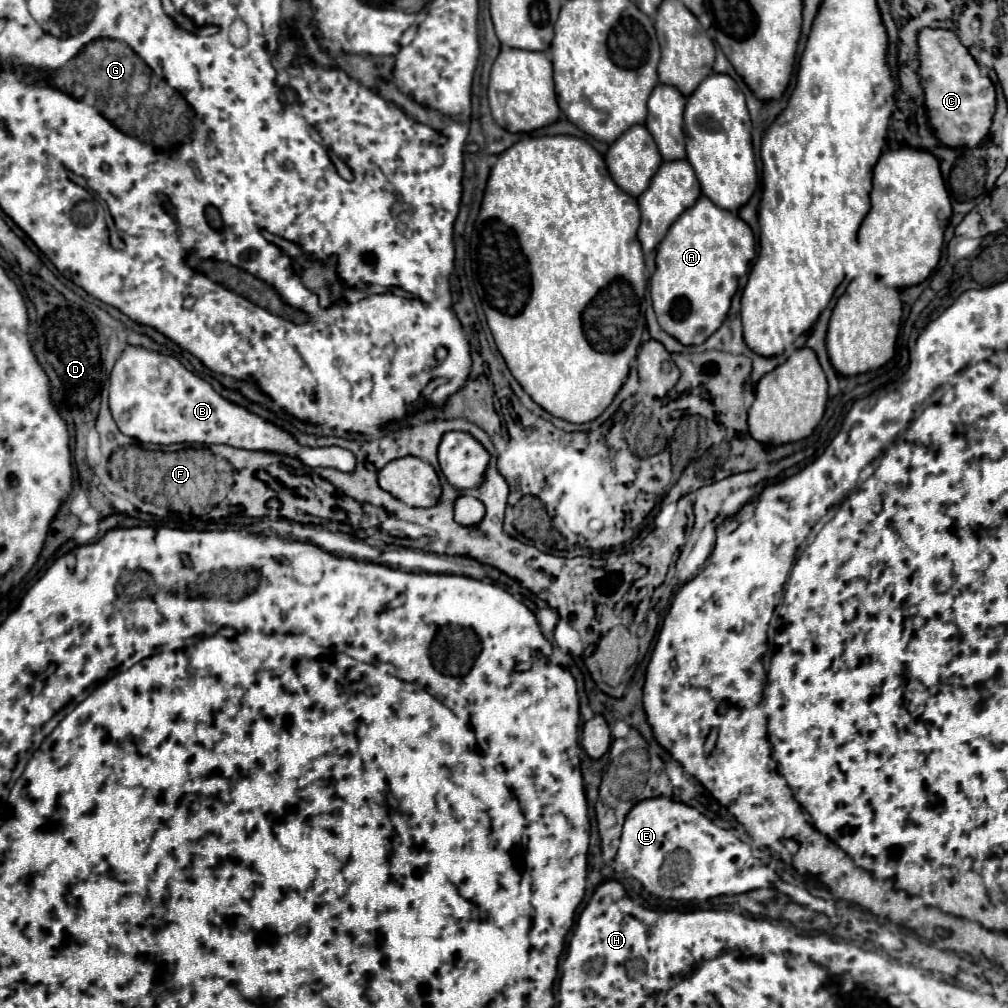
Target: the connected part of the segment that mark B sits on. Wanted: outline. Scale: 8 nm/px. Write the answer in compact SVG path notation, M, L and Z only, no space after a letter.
M127 345L115 361L109 381L109 407L119 431L141 443L223 443L247 451L267 451L295 457L307 467L335 467L345 473L355 471L355 455L351 451L341 447L313 449L301 445L291 433L221 397L211 383L185 369L177 357Z

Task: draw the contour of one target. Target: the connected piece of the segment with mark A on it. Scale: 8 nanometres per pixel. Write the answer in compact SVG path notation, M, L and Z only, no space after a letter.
M705 195L697 199L667 231L657 247L657 269L651 277L651 299L663 331L683 345L701 345L727 317L739 277L755 257L755 239L749 225L731 211L723 211Z

